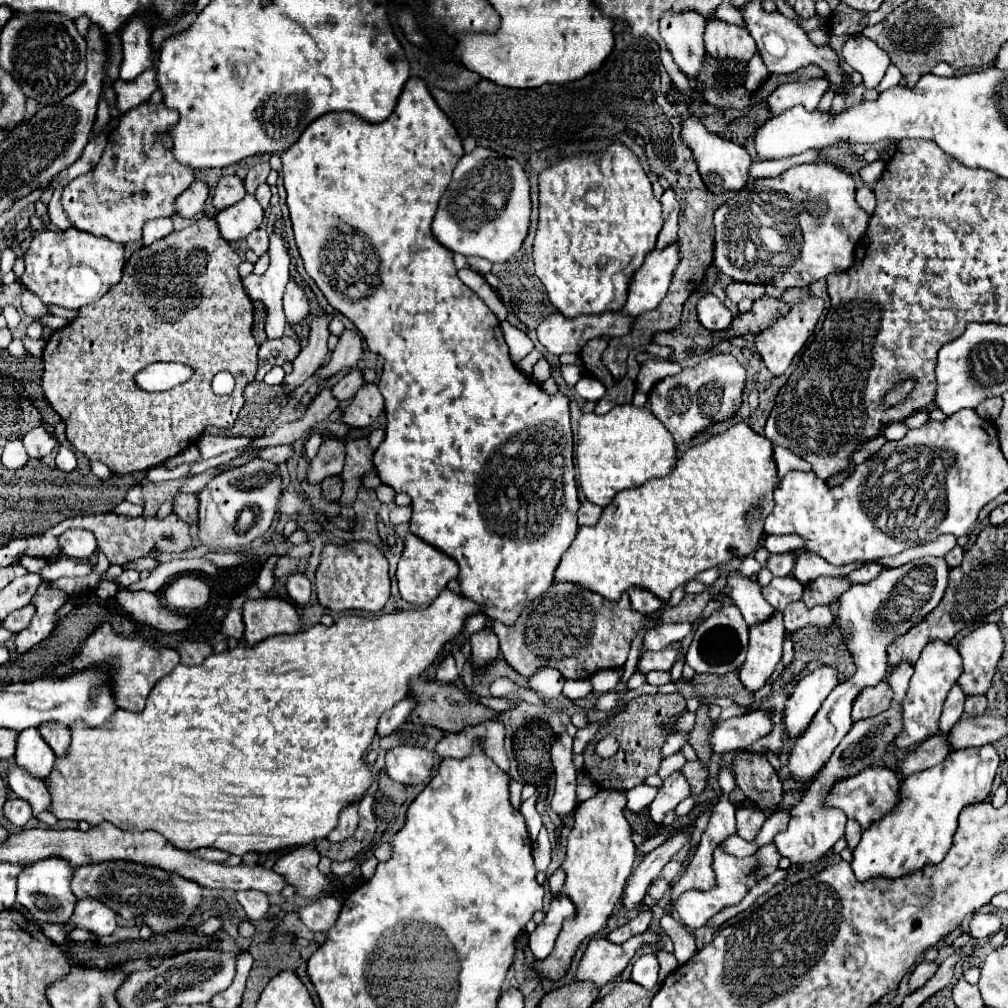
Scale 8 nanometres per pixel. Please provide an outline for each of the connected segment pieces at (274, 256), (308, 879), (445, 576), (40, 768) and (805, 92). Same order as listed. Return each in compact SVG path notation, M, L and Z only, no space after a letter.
M272 233L269 238L270 266L264 275L246 275L242 279L244 289L250 299L262 301L266 307L266 335L268 339L276 339L284 335L286 317L282 311L284 287L288 285L290 273L290 257L284 247L282 237Z
M314 843L308 847L296 847L282 855L274 863L274 871L284 875L290 885L298 889L298 895L302 897L316 897L320 891L332 887L328 877L318 871L318 851Z
M408 533L404 539L404 553L398 561L396 577L398 577L400 595L404 601L414 605L430 605L436 599L436 595L448 585L448 581L458 577L458 567L452 557L444 555L442 551L436 551L436 547L426 545L420 537L414 537L412 533Z
M24 729L18 735L14 761L18 767L24 767L24 771L36 775L36 779L46 781L56 763L56 755L48 747L48 743L38 735L38 729Z
M808 79L808 81L782 83L768 97L768 105L770 105L772 115L780 115L782 111L786 111L794 105L804 105L806 109L816 109L826 89L828 89L826 79Z

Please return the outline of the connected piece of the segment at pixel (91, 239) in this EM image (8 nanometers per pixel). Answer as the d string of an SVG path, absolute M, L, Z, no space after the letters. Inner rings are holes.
M74 227L66 231L40 231L34 235L28 251L24 253L26 271L22 283L34 291L44 305L58 305L66 309L80 309L98 301L122 279L124 245L110 239L88 235Z

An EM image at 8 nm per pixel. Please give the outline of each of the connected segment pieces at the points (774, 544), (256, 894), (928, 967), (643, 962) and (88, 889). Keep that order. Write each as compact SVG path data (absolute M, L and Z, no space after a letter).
M764 535L762 543L770 553L788 553L804 547L804 541L798 535Z
M238 891L236 893L236 899L244 907L248 919L252 919L252 921L262 919L266 915L268 907L270 907L268 895L266 893L260 893L260 891Z
M922 961L916 969L914 969L914 973L910 975L910 991L916 991L916 989L920 989L934 973L936 973L936 963L932 961L932 963L928 963L928 961Z
M640 957L634 961L632 981L644 985L648 991L658 987L658 959L656 957Z
M110 861L74 869L72 893L78 899L84 899L86 895L100 897L124 919L140 917L142 921L148 921L154 931L172 931L186 925L188 919L198 911L198 903L202 899L198 883L188 881L180 875L170 875L158 867L138 865L130 861Z

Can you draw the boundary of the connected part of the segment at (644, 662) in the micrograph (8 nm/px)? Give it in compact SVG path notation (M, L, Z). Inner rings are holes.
M672 643L664 647L664 651L644 651L636 669L640 669L644 675L648 675L650 671L670 671L674 661L678 659L678 651L680 643Z

